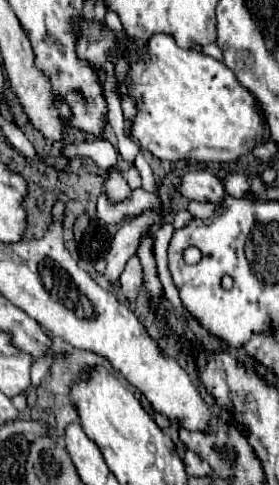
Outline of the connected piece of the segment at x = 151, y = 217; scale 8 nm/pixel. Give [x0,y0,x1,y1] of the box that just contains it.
[105,210,161,282]

